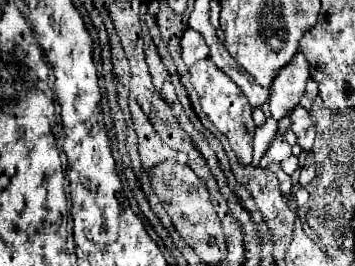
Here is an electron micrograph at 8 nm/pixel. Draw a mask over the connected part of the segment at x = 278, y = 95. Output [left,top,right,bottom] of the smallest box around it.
[270,52,308,122]

